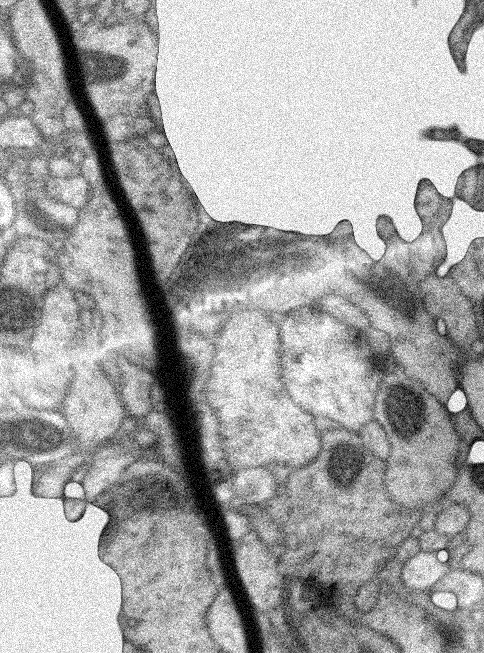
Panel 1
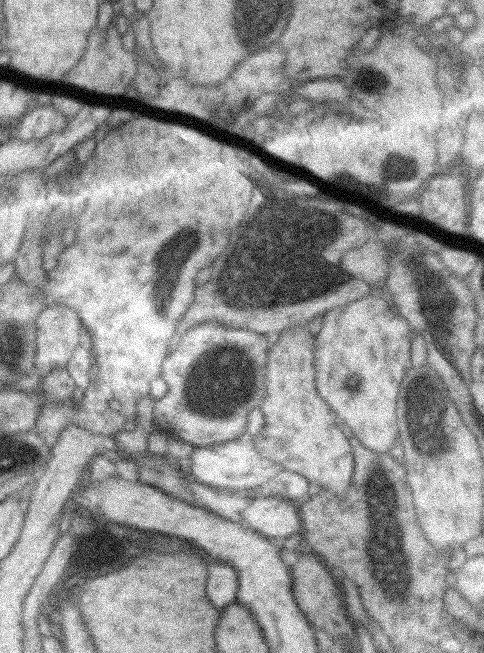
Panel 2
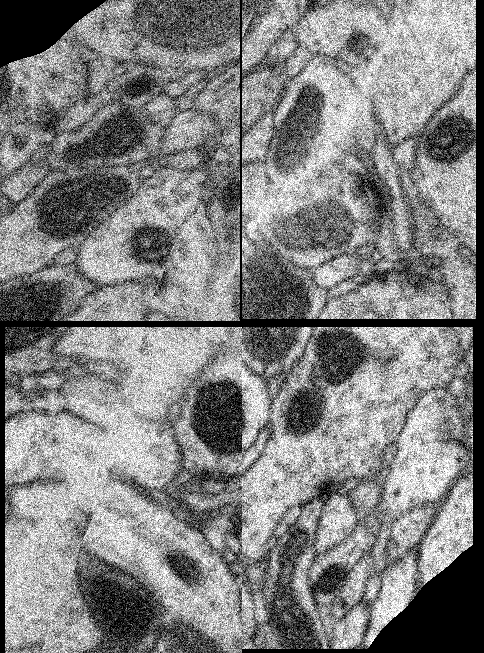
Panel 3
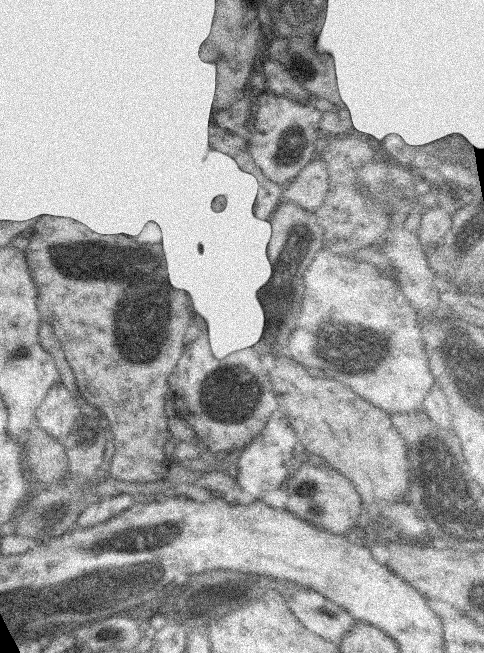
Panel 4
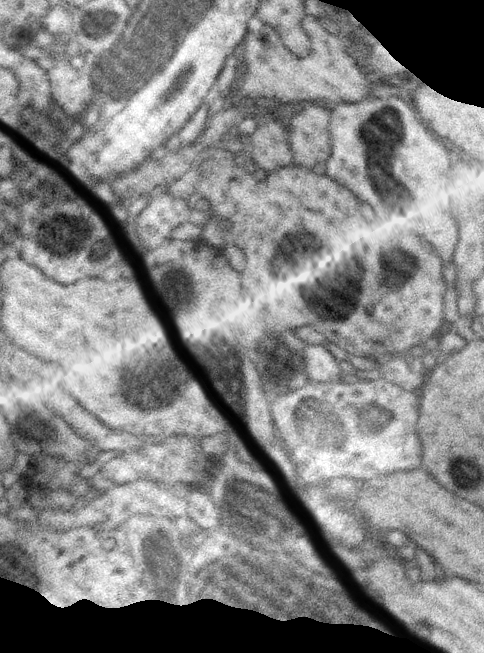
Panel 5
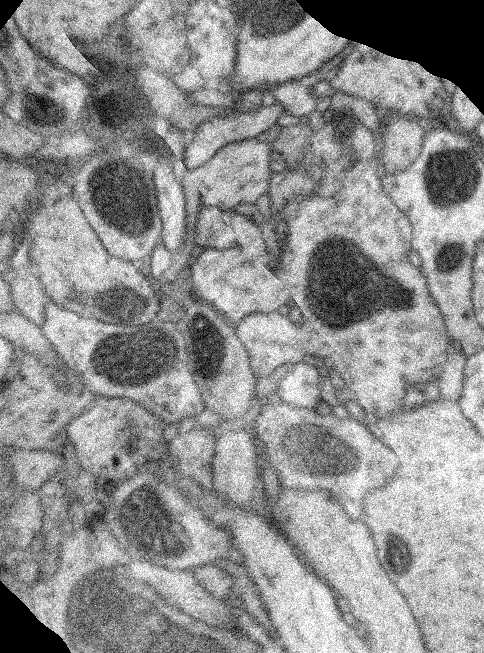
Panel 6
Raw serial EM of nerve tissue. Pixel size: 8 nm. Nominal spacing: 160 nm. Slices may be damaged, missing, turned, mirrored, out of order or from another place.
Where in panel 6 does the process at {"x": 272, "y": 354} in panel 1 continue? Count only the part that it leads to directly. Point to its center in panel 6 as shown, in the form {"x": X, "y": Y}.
{"x": 76, "y": 271}

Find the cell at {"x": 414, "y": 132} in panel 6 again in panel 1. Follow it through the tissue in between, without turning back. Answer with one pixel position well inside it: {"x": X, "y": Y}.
{"x": 58, "y": 344}

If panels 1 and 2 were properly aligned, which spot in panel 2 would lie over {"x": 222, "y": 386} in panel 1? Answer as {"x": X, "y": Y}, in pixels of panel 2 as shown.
{"x": 268, "y": 386}

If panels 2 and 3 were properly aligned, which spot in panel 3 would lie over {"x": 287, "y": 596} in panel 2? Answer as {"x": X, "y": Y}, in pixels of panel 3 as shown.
{"x": 11, "y": 433}

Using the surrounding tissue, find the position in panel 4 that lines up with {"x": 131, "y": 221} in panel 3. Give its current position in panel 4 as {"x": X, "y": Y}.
{"x": 381, "y": 333}

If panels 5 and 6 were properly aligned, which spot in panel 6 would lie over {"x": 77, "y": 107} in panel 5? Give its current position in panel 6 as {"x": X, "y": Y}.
{"x": 199, "y": 34}

